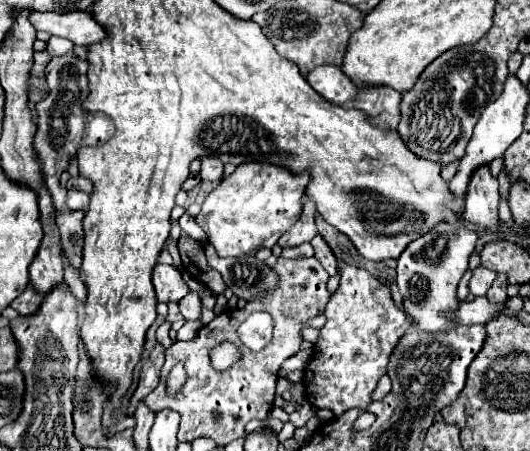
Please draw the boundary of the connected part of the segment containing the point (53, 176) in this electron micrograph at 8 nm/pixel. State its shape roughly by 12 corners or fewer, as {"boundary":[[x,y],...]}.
{"boundary":[[75,53],[45,69],[35,151],[57,212],[77,149],[111,137],[111,119],[83,109],[89,63]]}

